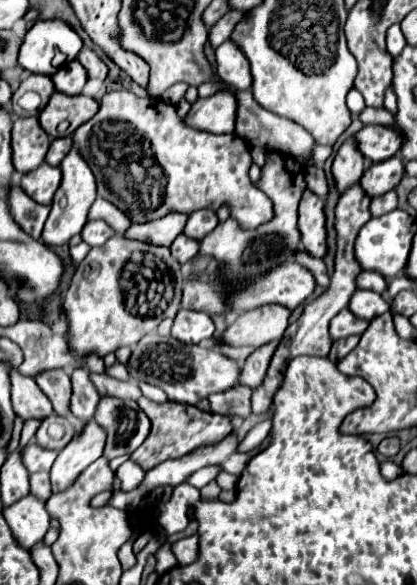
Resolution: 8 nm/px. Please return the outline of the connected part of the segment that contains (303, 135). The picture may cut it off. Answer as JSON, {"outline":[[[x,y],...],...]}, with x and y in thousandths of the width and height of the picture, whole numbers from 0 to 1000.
{"outline":[[[559,154],[559,157],[568,161],[568,171],[573,171],[568,219],[564,219],[564,229],[573,236],[597,243],[597,250],[626,250],[626,253],[640,253],[640,256],[679,260],[679,263],[703,263],[703,267],[731,270],[741,277],[755,239],[722,215],[712,215],[707,209],[693,209],[693,205],[683,205],[664,195],[650,195],[626,181],[616,181],[616,174],[607,174],[602,154]]]}

